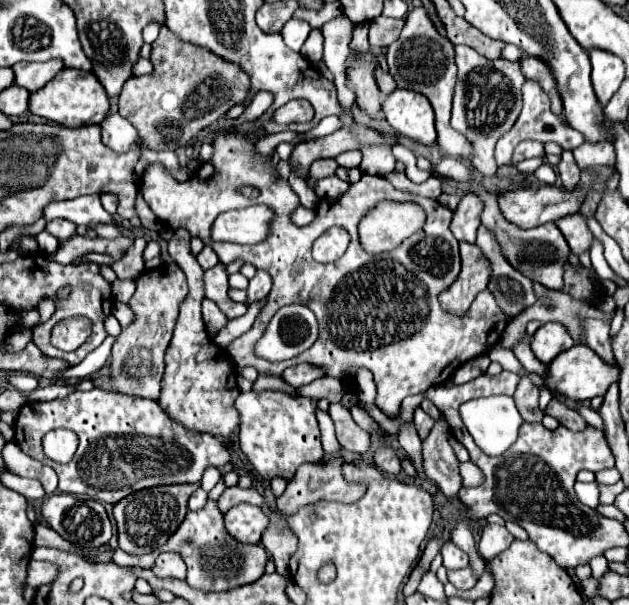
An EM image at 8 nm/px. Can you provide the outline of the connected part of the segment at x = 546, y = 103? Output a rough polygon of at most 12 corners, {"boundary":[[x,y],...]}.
{"boundary":[[527,79],[523,109],[495,149],[497,165],[511,163],[527,139],[555,141],[573,151],[585,141],[551,111],[549,95]]}

